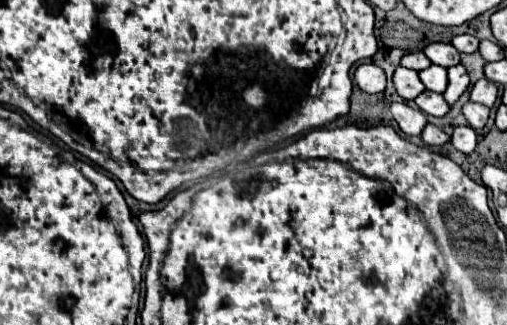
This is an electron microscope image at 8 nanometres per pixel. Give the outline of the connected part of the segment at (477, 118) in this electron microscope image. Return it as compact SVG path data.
M469 101L469 103L463 107L463 115L465 115L465 119L469 121L469 125L471 125L473 129L483 129L485 123L487 123L487 119L489 119L489 107Z

